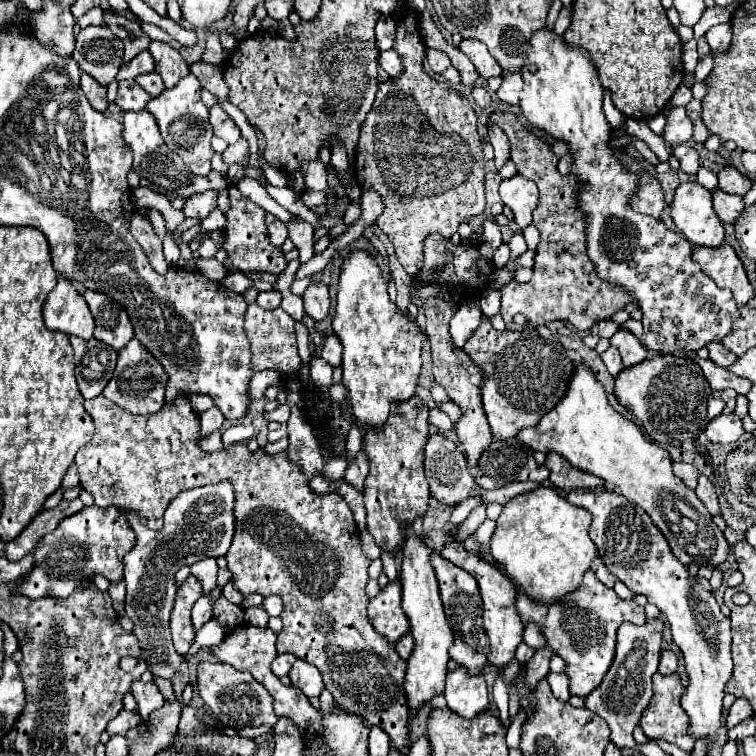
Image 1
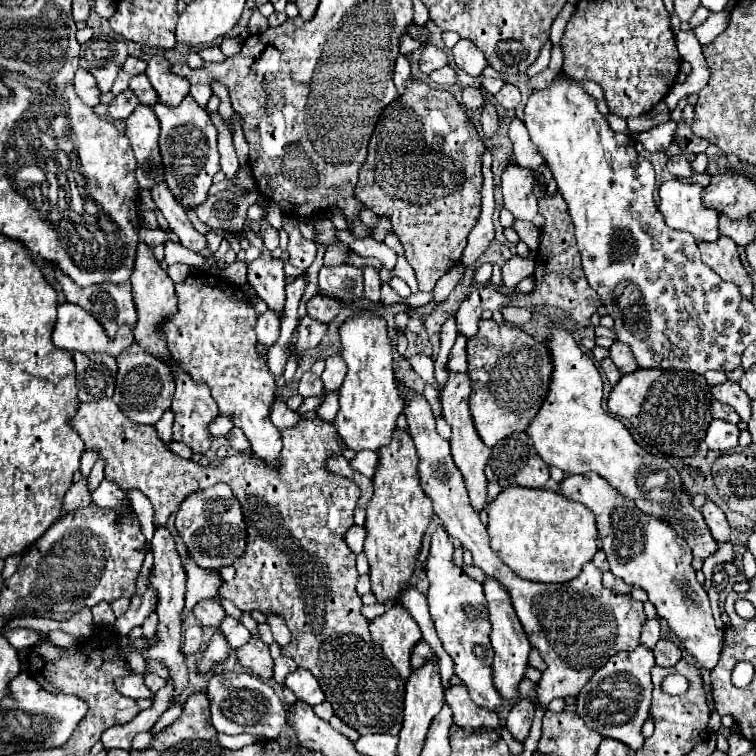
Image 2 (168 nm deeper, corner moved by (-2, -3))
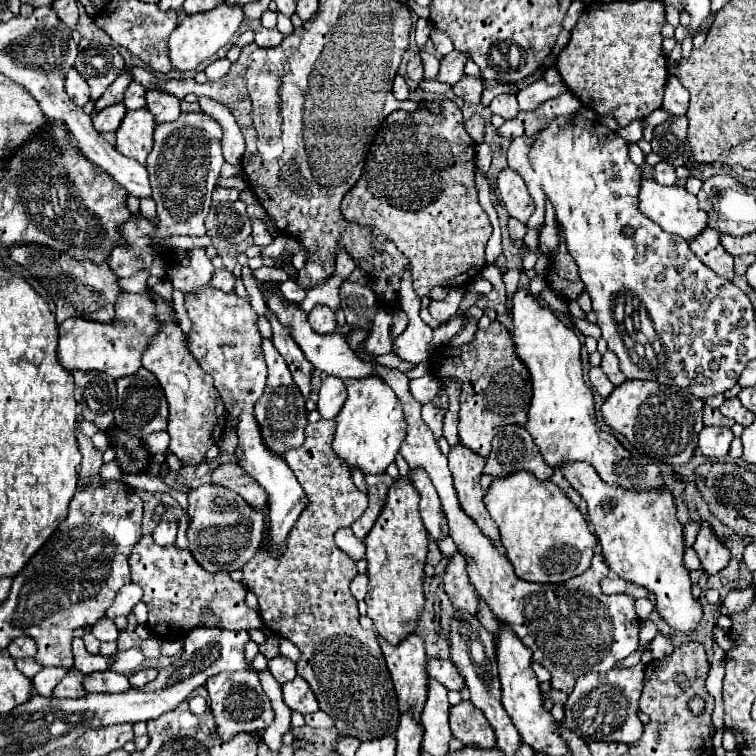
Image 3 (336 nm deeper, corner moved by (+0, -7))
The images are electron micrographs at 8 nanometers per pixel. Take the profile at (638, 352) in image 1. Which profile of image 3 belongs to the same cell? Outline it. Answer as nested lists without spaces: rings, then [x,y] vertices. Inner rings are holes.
[[[606,351],[606,353],[604,353],[600,367],[604,369],[606,377],[608,377],[608,379],[610,379],[614,385],[620,385],[620,383],[624,383],[624,381],[626,381],[624,373],[620,371],[620,363],[618,363],[618,357],[616,357],[612,351]]]

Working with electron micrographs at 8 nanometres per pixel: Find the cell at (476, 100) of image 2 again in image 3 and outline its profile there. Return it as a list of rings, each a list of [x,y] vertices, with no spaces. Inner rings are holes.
[[[476,113],[476,115],[472,115],[470,117],[470,121],[466,123],[466,131],[472,135],[472,139],[476,141],[476,143],[480,143],[482,141],[482,117]]]

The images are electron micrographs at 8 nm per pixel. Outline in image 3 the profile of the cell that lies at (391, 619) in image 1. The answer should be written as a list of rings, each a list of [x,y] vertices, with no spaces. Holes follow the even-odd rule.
[[[410,633],[398,645],[390,645],[386,643],[386,639],[378,637],[378,645],[390,669],[400,711],[404,713],[412,709],[414,719],[420,719],[426,701],[426,681],[428,681],[422,637]]]

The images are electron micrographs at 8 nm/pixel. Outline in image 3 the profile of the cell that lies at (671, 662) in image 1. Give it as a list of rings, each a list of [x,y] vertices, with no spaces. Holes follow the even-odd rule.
[[[658,633],[658,635],[652,639],[650,651],[652,651],[652,659],[654,659],[654,661],[660,661],[660,659],[666,659],[666,657],[674,651],[674,647],[672,647],[672,641],[670,641],[668,637],[664,637],[662,633]]]

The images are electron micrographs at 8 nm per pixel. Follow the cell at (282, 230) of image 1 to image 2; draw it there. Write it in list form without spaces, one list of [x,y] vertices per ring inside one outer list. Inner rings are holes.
[[[266,221],[260,223],[260,239],[264,241],[264,247],[268,251],[274,251],[278,247],[278,231]]]

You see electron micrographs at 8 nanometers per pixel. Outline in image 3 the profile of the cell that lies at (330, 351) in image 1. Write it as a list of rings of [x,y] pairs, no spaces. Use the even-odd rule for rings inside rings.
[[[328,375],[322,381],[320,399],[318,399],[318,411],[320,411],[322,419],[334,419],[338,415],[338,411],[342,409],[344,401],[346,401],[344,381],[334,375]]]

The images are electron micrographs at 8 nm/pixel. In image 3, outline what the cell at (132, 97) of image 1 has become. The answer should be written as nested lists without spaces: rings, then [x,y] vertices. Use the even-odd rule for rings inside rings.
[[[114,103],[114,105],[110,105],[110,107],[102,109],[102,111],[98,111],[96,119],[92,119],[94,129],[96,129],[98,133],[104,133],[104,131],[116,131],[116,127],[122,123],[124,115],[126,115],[124,103]]]

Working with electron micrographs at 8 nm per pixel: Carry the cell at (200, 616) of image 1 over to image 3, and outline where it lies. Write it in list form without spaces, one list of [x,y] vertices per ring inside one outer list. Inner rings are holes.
[[[238,671],[238,673],[218,673],[206,683],[210,695],[210,709],[216,721],[216,733],[222,741],[234,739],[238,733],[252,733],[258,729],[266,729],[274,721],[274,709],[264,693],[260,679],[254,671]]]

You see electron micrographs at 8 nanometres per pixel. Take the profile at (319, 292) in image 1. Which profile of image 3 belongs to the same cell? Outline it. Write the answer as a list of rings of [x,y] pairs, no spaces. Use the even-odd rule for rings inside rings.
[[[316,305],[310,313],[308,313],[308,323],[310,323],[310,327],[314,329],[314,331],[318,331],[318,333],[332,333],[334,329],[336,329],[336,315],[334,315],[334,311],[330,309],[330,307],[326,307],[326,305]]]

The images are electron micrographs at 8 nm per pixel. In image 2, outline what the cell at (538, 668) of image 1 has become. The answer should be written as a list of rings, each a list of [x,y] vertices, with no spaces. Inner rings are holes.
[[[522,699],[516,707],[510,709],[506,717],[506,729],[518,743],[524,743],[524,739],[530,733],[532,719],[534,719],[534,703],[530,699]]]

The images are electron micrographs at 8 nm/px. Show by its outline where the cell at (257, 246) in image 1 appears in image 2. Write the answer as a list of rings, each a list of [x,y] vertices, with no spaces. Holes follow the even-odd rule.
[[[268,249],[262,251],[262,255],[248,263],[248,283],[254,287],[256,295],[268,303],[272,311],[276,311],[278,317],[282,317],[284,311],[284,269],[280,259],[272,259],[272,253]]]

